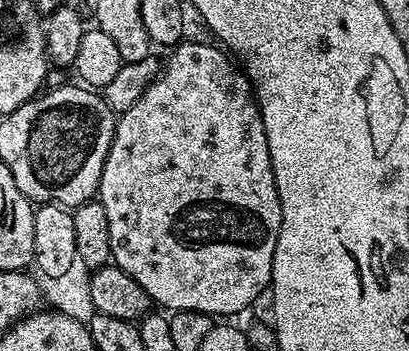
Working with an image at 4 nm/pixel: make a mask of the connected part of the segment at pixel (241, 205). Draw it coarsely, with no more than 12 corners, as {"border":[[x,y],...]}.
{"border":[[180,42],[116,118],[114,266],[245,310],[283,220],[250,79]]}

